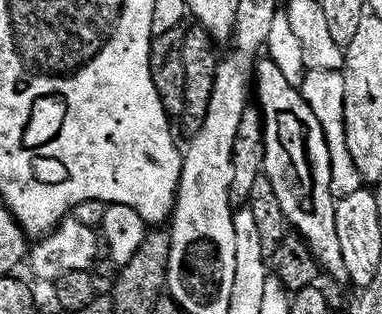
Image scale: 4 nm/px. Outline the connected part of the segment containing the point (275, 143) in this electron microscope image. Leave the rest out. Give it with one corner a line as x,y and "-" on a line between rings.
268,58
262,59
255,68
255,100
261,103
259,111
265,121
266,158
263,175
269,178
274,186
288,227
308,244
309,249
313,251
313,257
324,271
326,268
335,279
344,281
346,275
343,250
339,246
339,234
335,230
337,200
331,186
331,154
327,138
323,134
323,126
319,126
319,118
311,114
311,106
307,106
300,91
293,88
287,78
283,78
279,66
275,66
275,62

